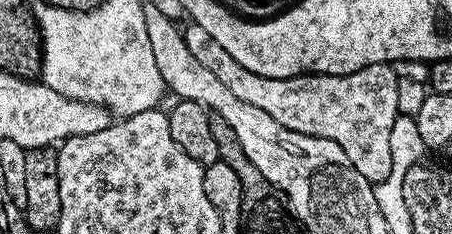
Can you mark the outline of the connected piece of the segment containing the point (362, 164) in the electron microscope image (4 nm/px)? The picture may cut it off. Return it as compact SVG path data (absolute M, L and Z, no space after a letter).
M192 23L186 26L183 32L191 55L195 55L207 71L213 72L215 79L220 79L230 89L231 95L243 99L243 103L251 103L251 107L259 107L259 111L267 111L271 119L283 123L283 127L291 131L339 143L363 179L376 183L391 175L391 127L395 127L399 115L396 107L398 78L392 64L363 67L351 75L305 73L301 77L267 79L255 75L255 71L247 71L243 63L235 63L203 27Z

